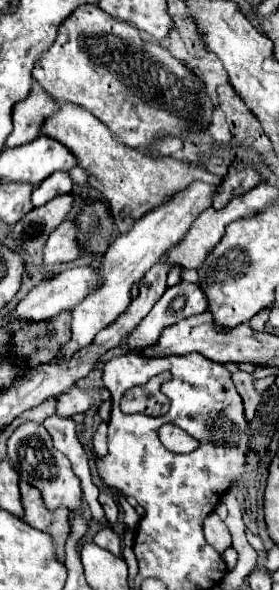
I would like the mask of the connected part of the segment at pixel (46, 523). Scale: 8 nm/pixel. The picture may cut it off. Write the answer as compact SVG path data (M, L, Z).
M21 481L19 483L21 489L21 503L25 509L23 521L29 523L35 529L47 531L53 541L57 543L57 555L59 559L65 557L65 541L69 537L69 509L61 507L57 511L49 511L41 499L41 491L37 491L37 487L33 489L33 485Z

